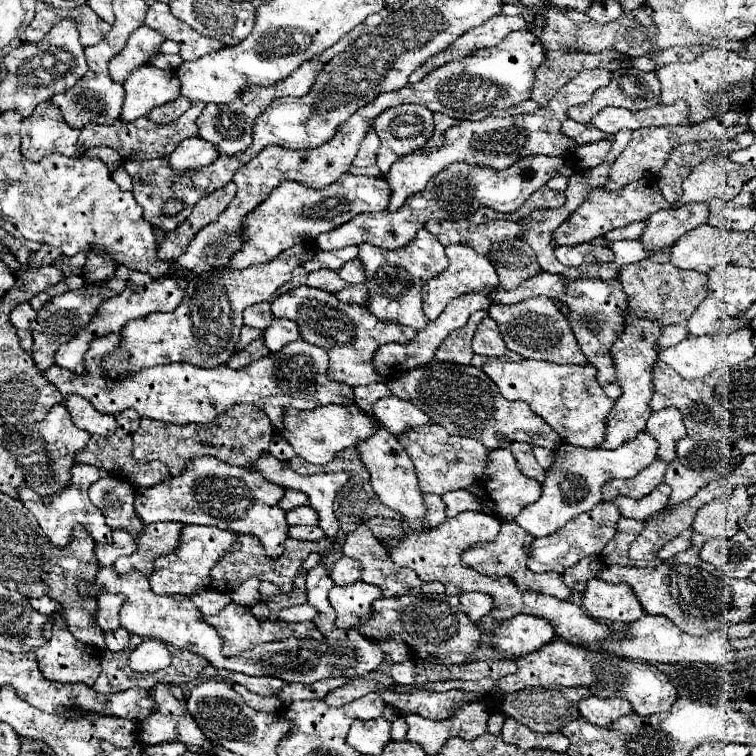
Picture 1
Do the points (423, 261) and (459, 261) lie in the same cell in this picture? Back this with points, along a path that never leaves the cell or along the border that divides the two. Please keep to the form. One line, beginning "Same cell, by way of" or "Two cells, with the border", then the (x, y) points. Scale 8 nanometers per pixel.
Two cells, with the border (429, 321), (423, 310), (421, 290), (430, 279), (437, 277), (448, 268), (449, 259), (446, 257), (446, 253)

